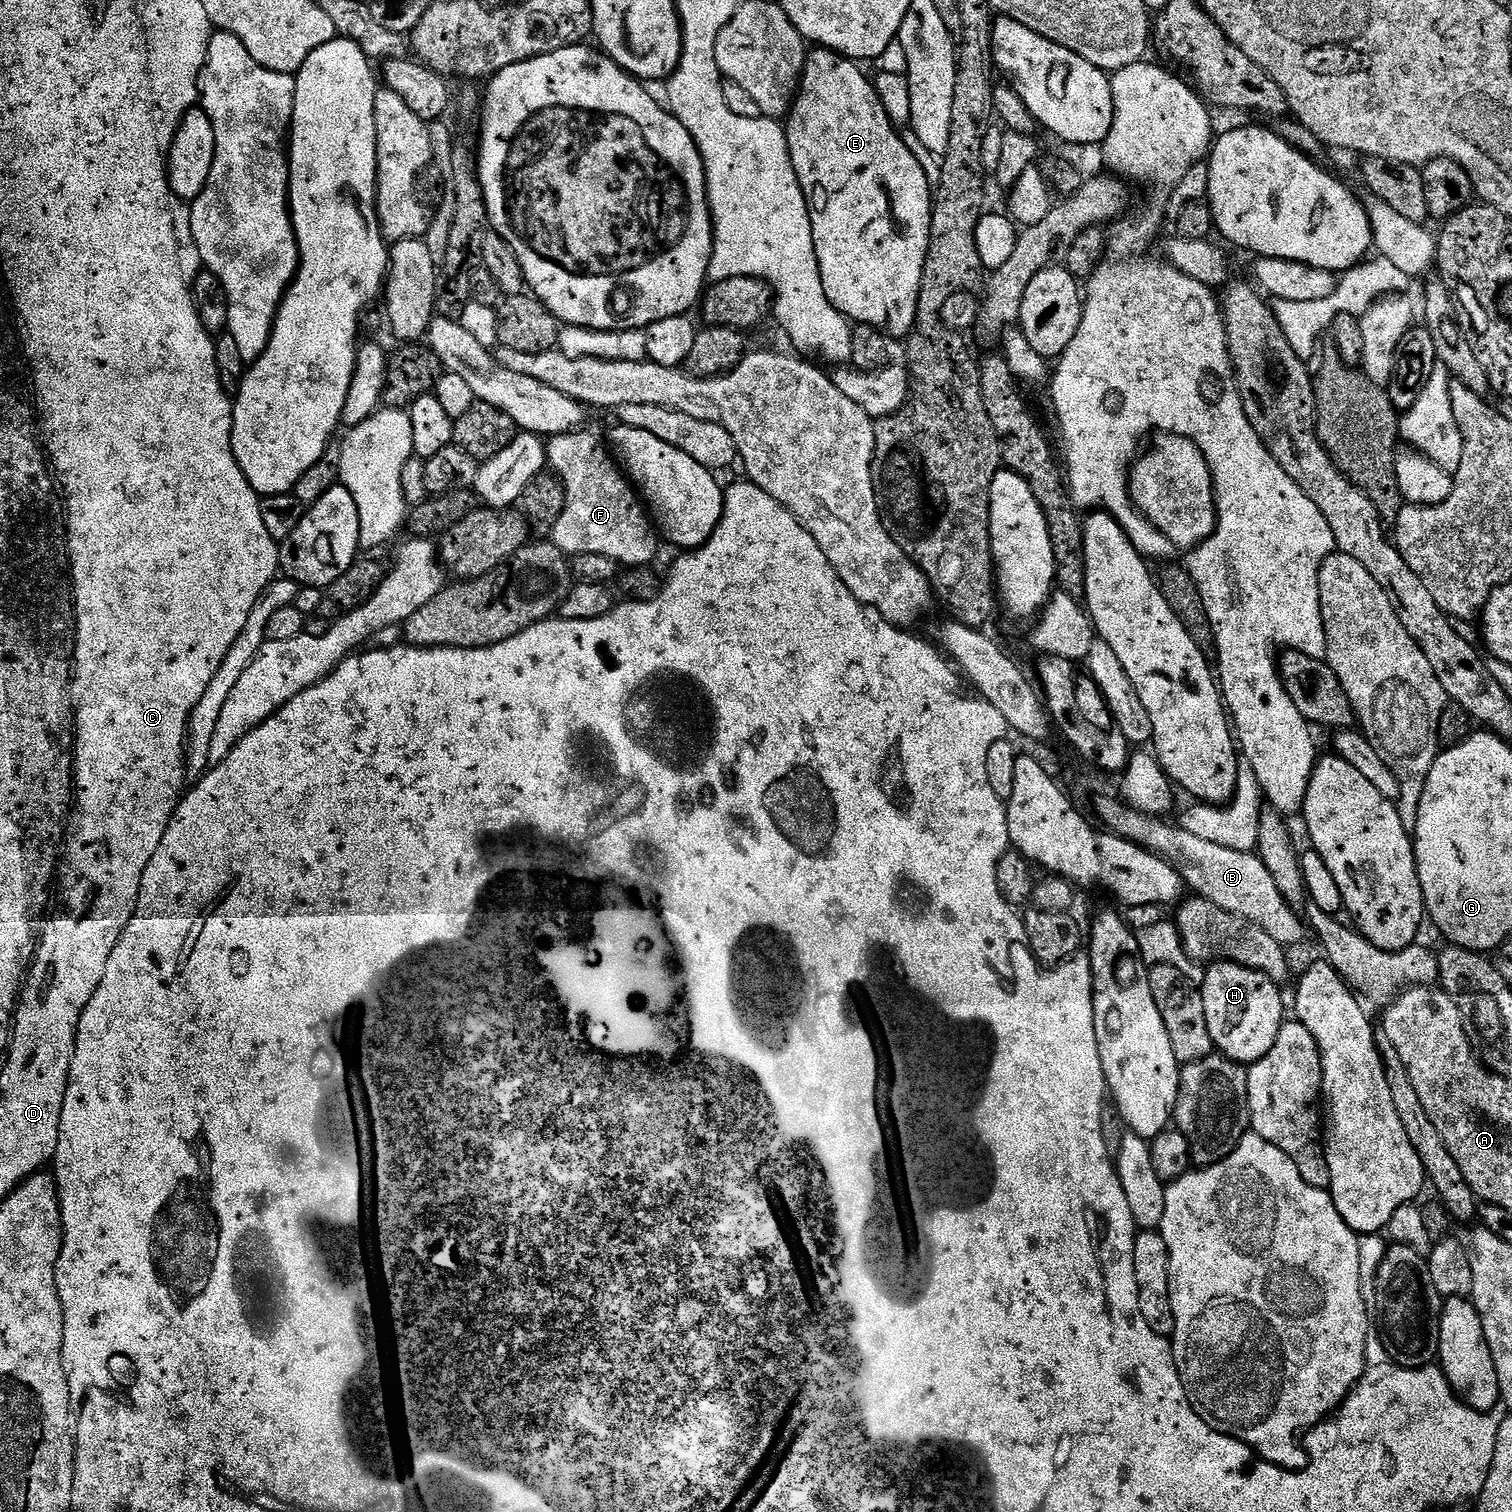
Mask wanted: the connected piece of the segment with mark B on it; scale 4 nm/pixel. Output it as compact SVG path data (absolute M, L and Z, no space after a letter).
M1208 842L1196 844L1196 848L1188 848L1188 852L1192 852L1192 860L1183 862L1183 871L1190 880L1196 880L1197 886L1201 888L1199 891L1206 894L1213 904L1254 921L1257 927L1283 946L1303 942L1304 924L1296 913L1299 911L1279 892L1274 874L1267 869L1255 851L1235 852Z

